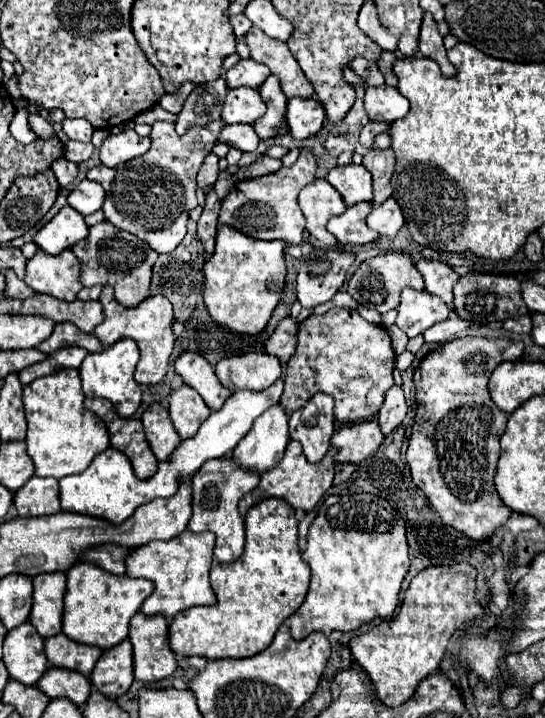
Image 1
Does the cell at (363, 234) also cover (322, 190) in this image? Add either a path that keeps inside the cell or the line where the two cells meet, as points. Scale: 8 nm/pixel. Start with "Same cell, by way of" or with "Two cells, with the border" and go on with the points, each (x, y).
Two cells, with the border (340, 244), (337, 242), (336, 237), (328, 231), (327, 224), (334, 215), (344, 213), (347, 206)

